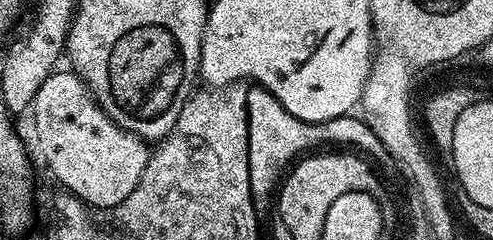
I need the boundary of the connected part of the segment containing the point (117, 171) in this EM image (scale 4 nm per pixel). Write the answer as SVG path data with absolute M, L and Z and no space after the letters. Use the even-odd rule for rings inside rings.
M52 71L41 83L31 100L29 118L35 124L35 141L43 152L43 161L52 175L60 181L62 188L79 197L92 210L107 209L113 211L137 187L137 179L141 179L141 171L145 171L145 163L149 156L148 142L142 137L123 129L100 105L95 102L87 84L74 71L59 73Z

